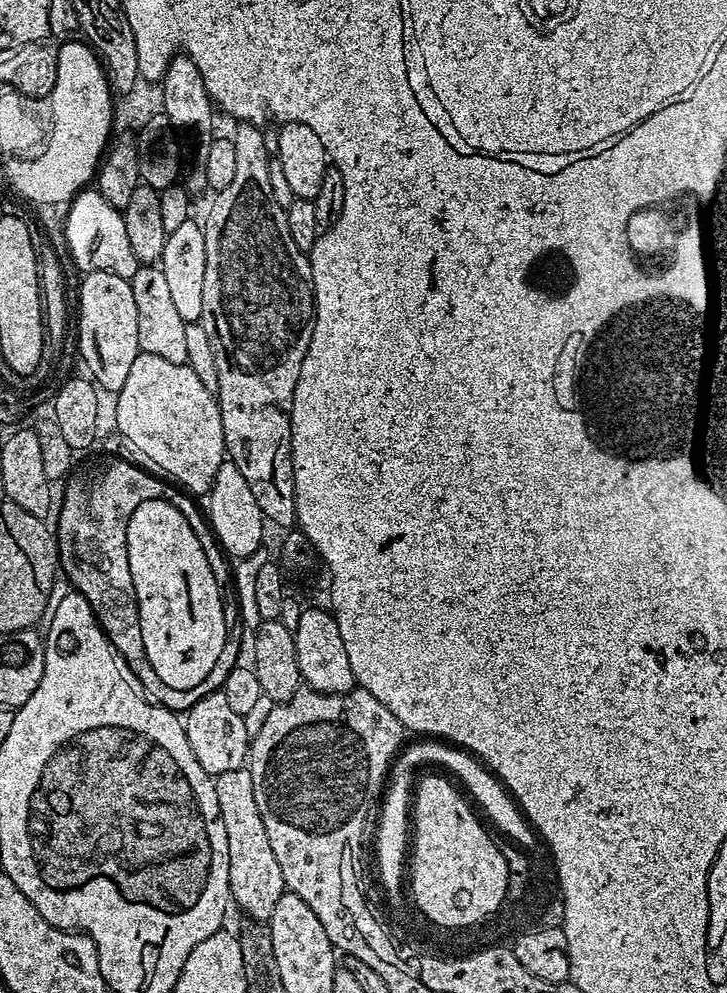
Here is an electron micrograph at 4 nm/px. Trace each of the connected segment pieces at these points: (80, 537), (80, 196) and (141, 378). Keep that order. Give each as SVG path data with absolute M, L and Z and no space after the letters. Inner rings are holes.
M116 458L111 463L93 480L76 474L67 477L65 500L54 520L58 568L69 585L76 587L86 602L90 602L90 610L94 610L96 616L132 616L132 612L128 612L128 604L134 608L135 600L125 560L124 530L130 526L134 510L147 500L169 500L174 506L185 509L192 520L197 519L198 510L190 507L192 498L175 483L165 482L159 475L151 476L151 471L130 461ZM92 588L104 588L104 592L92 592ZM112 588L116 588L116 592L112 592ZM92 596L96 596L96 600L104 596L104 604L96 604Z
M81 190L72 197L67 205L68 217L64 220L64 240L68 243L68 252L72 255L74 263L80 267L81 273L105 272L106 274L118 274L118 278L131 281L134 274L138 274L141 268L140 260L134 254L134 249L130 247L130 237L126 235L126 222L121 209L115 208L102 194L95 190Z
M141 352L138 358L134 358L134 366L130 366L130 375L126 377L126 386L117 392L117 431L139 445L150 465L160 467L159 471L165 477L171 478L181 489L192 494L209 492L214 474L218 474L218 466L222 466L226 459L222 414L214 393L202 386L198 374L194 374L187 364L166 362L166 358L158 358L158 354Z

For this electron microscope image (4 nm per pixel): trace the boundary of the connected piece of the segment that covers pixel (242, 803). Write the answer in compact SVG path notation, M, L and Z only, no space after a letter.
M243 767L226 770L226 774L215 777L214 783L218 794L219 820L222 826L226 826L226 846L230 850L231 903L235 907L237 904L248 920L268 922L286 889L278 858L274 858L270 838L266 838L262 814L258 814L258 802L254 799L254 778L247 767Z

